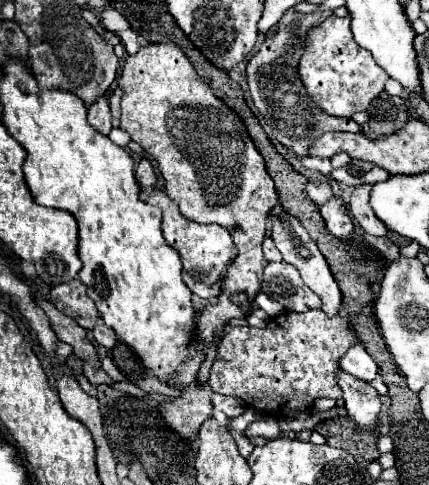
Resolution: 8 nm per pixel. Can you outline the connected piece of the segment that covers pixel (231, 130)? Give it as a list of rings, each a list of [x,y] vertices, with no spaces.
[[[154,42],[140,48],[138,54],[128,56],[118,84],[124,90],[120,128],[158,162],[166,194],[178,202],[180,212],[188,220],[224,226],[238,248],[218,302],[196,314],[198,342],[204,344],[206,352],[214,330],[224,328],[232,318],[246,316],[228,296],[246,292],[254,300],[260,292],[262,272],[268,264],[262,254],[262,240],[266,238],[270,210],[278,204],[274,180],[266,172],[264,158],[256,150],[240,116],[214,96],[208,82],[198,76],[174,42]]]

